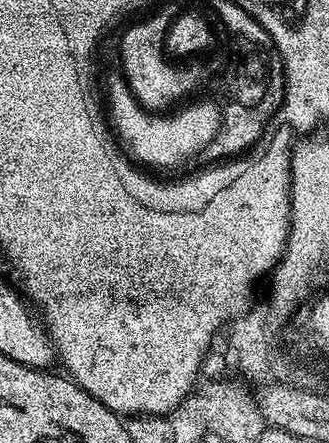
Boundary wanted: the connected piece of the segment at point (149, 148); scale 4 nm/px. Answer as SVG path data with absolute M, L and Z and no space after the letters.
M111 76L107 82L109 84L107 110L109 120L111 118L113 122L112 129L115 128L122 142L139 161L149 166L171 168L185 163L214 143L222 118L222 111L214 101L195 102L179 112L149 111L135 99L122 77Z

